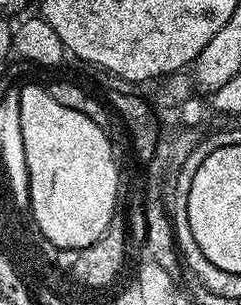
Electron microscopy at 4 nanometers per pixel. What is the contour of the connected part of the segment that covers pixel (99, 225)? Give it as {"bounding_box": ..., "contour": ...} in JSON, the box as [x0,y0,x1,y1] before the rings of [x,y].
{"bounding_box":[20,86,120,249],"contour":[[[23,86],[20,93],[20,124],[24,139],[24,154],[27,157],[27,173],[30,178],[30,205],[35,215],[36,225],[40,227],[40,233],[52,241],[52,244],[62,249],[82,249],[92,245],[104,233],[106,228],[106,215],[110,213],[113,204],[114,174],[120,171],[120,164],[114,160],[114,147],[106,136],[106,131],[94,119],[89,119],[86,111],[77,111],[67,106],[60,105],[55,98],[50,97],[45,86],[27,87]]]}

